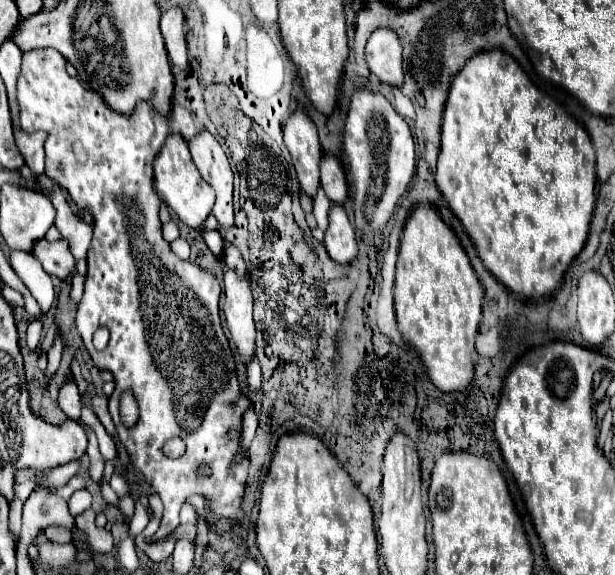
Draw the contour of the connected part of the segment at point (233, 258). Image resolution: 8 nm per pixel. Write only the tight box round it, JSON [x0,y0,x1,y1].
[224,240,246,274]

